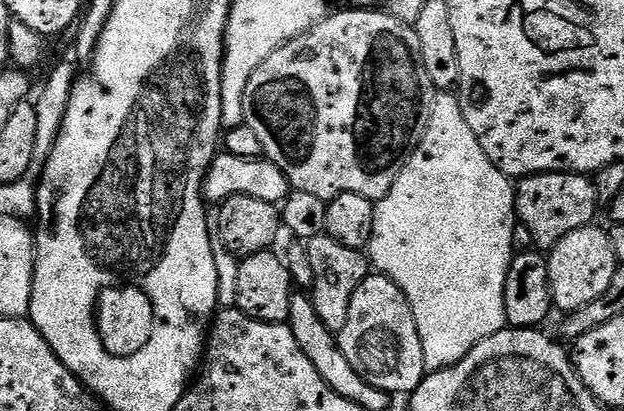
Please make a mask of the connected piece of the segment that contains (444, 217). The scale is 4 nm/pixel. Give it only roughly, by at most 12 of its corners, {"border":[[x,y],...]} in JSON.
{"border":[[460,99],[375,204],[429,372],[505,327],[515,184]]}

